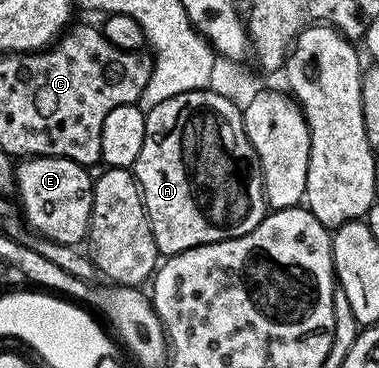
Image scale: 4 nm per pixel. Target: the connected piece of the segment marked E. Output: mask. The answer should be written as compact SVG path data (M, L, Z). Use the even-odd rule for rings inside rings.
M27 157L16 165L16 194L22 204L22 213L31 225L33 232L40 237L54 240L56 243L77 246L87 240L92 215L92 199L94 198L94 181L88 179L85 165L63 157Z

